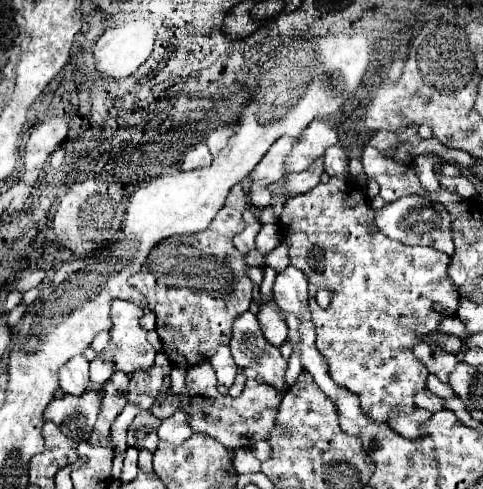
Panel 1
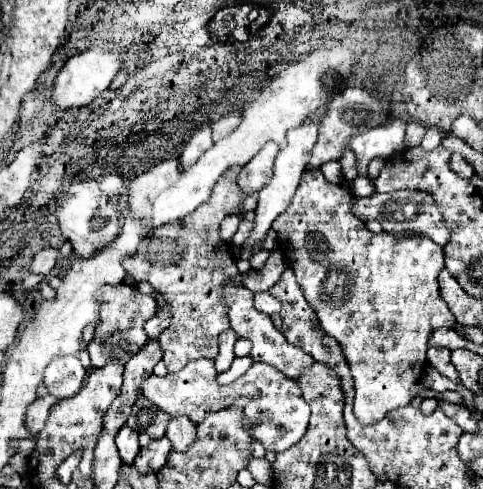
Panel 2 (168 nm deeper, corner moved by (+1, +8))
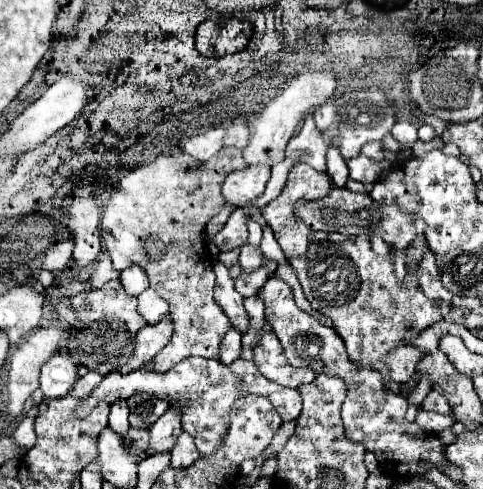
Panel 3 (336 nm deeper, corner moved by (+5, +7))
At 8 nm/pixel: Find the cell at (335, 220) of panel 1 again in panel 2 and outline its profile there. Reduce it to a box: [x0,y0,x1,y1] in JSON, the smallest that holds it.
[272,170,456,424]

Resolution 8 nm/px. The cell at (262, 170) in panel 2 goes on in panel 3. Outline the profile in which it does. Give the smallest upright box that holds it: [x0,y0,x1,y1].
[222,165,270,207]

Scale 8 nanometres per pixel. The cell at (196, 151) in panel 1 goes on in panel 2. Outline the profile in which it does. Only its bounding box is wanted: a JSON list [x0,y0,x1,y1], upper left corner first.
[180,126,212,166]

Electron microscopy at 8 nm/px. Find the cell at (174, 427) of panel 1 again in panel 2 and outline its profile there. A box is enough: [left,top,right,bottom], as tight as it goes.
[166,416,196,452]

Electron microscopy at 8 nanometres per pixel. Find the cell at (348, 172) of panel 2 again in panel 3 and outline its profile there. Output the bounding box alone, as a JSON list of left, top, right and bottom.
[348,155,392,183]

